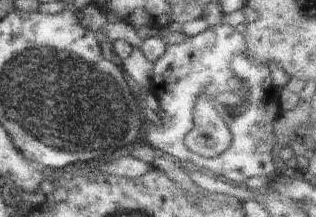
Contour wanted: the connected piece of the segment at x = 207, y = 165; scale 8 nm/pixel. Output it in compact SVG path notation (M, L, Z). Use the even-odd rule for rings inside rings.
M230 24L213 26L205 33L189 36L185 41L175 44L166 44L165 53L154 63L153 73L151 75L151 93L159 101L157 115L160 119L160 125L150 124L147 130L147 143L163 151L167 158L172 158L176 162L185 161L193 163L193 166L200 168L199 171L209 169L215 173L216 178L223 179L232 185L244 186L249 177L264 176L268 178L277 174L277 164L271 159L271 149L277 143L275 141L275 121L281 115L280 103L278 98L279 90L273 85L270 69L268 66L257 63L255 59L249 57L246 37L243 33L235 29ZM198 99L208 99L217 113L223 118L230 129L232 143L221 154L206 158L192 152L183 143L184 135L193 128L193 111ZM257 131L267 131L261 137L255 137Z

